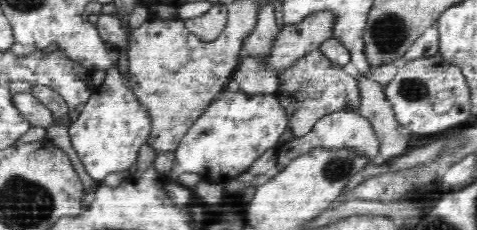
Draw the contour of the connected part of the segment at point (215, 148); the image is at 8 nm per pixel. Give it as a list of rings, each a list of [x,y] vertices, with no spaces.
[[[227,89],[218,100],[213,101],[211,107],[207,107],[204,115],[198,117],[196,122],[187,130],[176,147],[175,161],[170,173],[165,177],[166,181],[178,182],[177,177],[183,173],[197,173],[202,181],[209,183],[227,184],[236,179],[241,173],[248,171],[249,167],[257,161],[267,149],[278,147],[281,134],[287,129],[285,108],[277,101],[277,96],[255,97],[240,89],[231,92]]]

